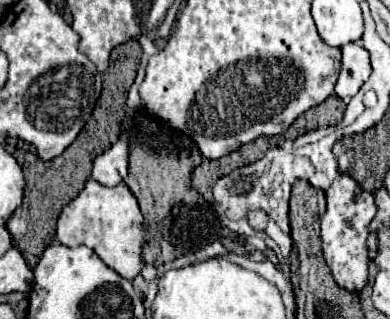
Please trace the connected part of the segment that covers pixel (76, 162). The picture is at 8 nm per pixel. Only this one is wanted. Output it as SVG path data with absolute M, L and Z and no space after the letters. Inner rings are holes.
M137 39L121 43L111 51L109 67L103 73L103 91L97 101L97 107L93 109L91 119L81 129L79 137L59 157L51 161L43 161L35 153L21 151L21 149L15 151L15 159L23 167L27 185L25 185L23 205L11 215L11 219L7 221L7 229L13 235L15 247L21 251L21 255L25 257L31 269L39 263L45 247L49 247L55 241L55 223L59 219L59 213L85 187L91 175L91 161L111 147L109 135L115 135L115 139L119 137L121 121L125 119L127 91L135 81L139 57L141 57L141 45L137 43Z

